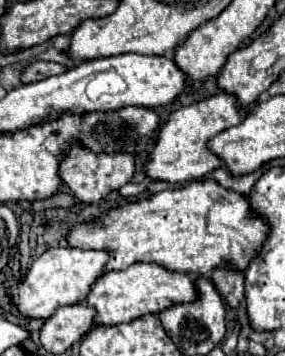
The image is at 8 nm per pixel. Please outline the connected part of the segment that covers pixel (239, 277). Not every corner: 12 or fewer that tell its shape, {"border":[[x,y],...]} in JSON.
{"border":[[231,268],[211,272],[211,282],[231,308],[245,298],[245,276]]}

